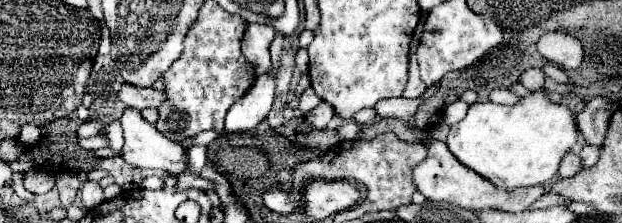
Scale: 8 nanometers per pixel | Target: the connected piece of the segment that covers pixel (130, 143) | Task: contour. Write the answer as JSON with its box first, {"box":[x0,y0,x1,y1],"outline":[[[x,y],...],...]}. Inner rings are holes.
{"box":[121,107,187,175],"outline":[[[127,107],[123,109],[121,115],[121,125],[123,125],[123,133],[125,133],[125,145],[123,145],[123,159],[127,163],[131,163],[133,167],[145,167],[145,169],[161,169],[167,171],[171,175],[179,175],[185,171],[187,167],[187,151],[175,143],[169,141],[163,133],[159,133],[153,125],[149,125],[143,117],[141,111],[135,107]]]}

